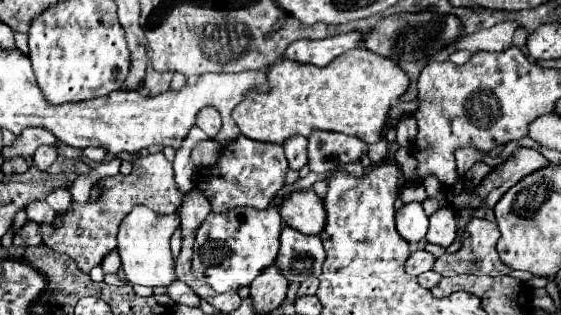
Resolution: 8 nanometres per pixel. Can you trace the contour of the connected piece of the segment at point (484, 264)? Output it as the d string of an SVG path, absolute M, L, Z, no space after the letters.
M471 219L463 231L463 245L457 253L453 253L453 259L435 261L435 271L451 277L459 273L473 273L473 275L511 275L513 269L509 269L495 249L499 241L499 229L495 223L487 219Z

